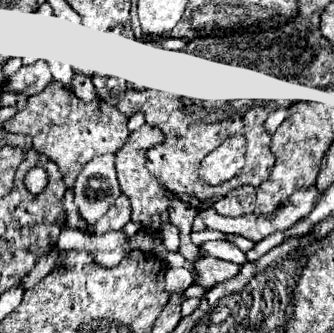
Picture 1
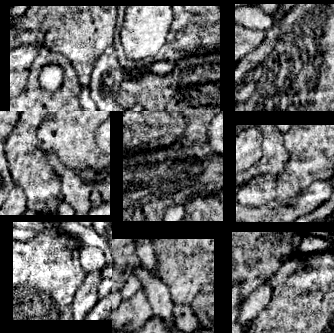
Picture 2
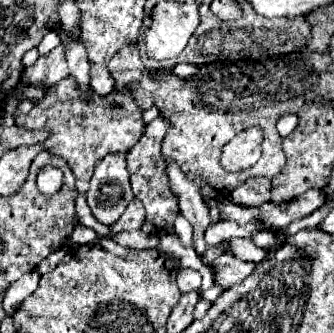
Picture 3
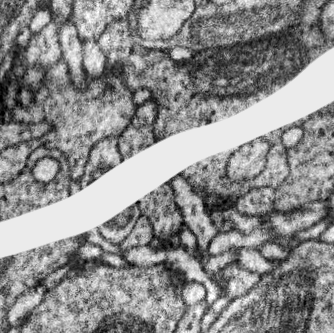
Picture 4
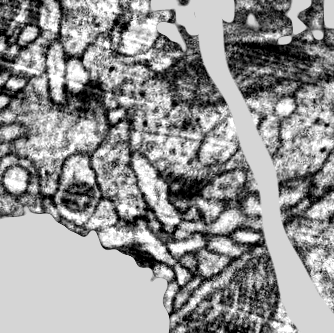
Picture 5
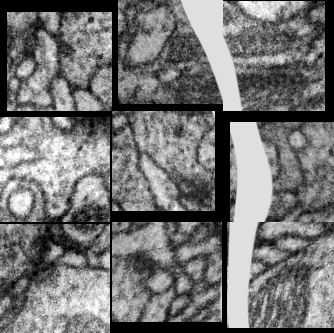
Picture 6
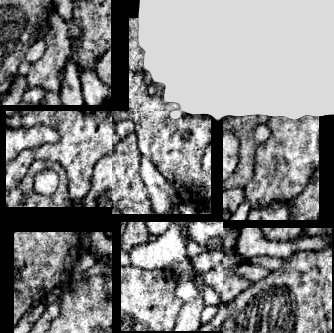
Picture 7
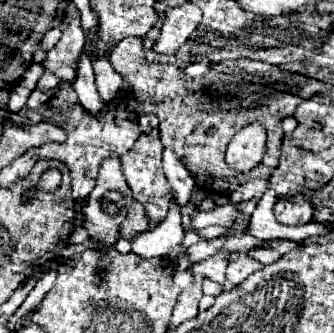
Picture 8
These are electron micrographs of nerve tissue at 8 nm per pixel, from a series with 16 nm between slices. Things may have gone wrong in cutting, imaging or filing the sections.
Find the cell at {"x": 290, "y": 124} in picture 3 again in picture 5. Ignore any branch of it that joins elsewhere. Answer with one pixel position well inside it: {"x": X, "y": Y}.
{"x": 286, "y": 107}

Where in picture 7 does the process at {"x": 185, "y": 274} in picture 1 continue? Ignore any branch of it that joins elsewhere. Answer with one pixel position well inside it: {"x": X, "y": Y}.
{"x": 187, "y": 291}

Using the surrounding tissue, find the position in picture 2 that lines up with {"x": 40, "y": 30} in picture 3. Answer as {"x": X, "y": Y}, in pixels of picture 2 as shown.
{"x": 121, "y": 274}

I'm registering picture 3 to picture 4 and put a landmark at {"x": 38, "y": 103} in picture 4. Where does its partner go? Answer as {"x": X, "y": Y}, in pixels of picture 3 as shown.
{"x": 41, "y": 110}

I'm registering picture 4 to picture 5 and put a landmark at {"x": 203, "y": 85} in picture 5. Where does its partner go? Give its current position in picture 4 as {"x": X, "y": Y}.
{"x": 220, "y": 79}

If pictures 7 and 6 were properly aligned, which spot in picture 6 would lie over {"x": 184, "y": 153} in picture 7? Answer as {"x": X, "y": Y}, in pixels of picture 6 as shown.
{"x": 179, "y": 147}

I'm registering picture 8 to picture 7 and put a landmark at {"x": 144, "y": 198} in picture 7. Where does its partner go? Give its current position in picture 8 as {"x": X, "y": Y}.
{"x": 165, "y": 191}

